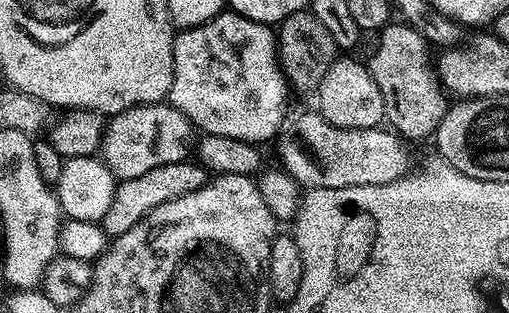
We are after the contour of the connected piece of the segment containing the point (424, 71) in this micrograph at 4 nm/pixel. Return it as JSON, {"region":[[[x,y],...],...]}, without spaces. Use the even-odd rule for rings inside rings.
{"region":[[[395,20],[378,31],[375,51],[365,65],[371,71],[377,88],[381,88],[383,113],[390,129],[404,140],[430,139],[441,124],[445,109],[444,93],[427,64],[429,44],[418,32],[402,21]]]}

